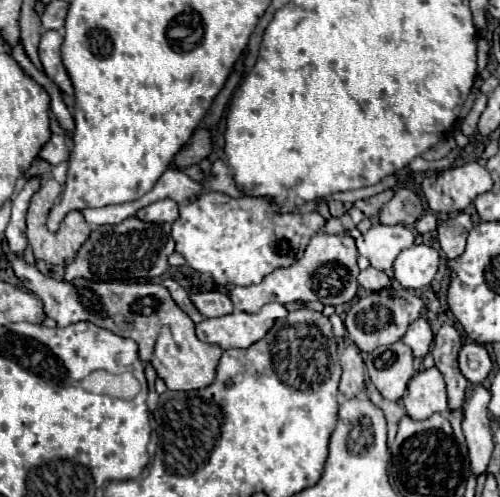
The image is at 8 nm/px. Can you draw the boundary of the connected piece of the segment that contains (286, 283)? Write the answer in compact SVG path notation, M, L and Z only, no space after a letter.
M315 234L303 254L301 260L297 260L293 266L289 268L279 268L275 272L271 272L269 276L263 278L261 284L255 286L235 286L231 290L231 302L237 310L241 312L259 312L259 308L267 302L279 302L279 304L289 304L295 300L303 300L303 302L321 302L321 304L331 304L331 306L339 306L339 304L347 304L355 298L357 294L357 276L359 276L359 266L357 266L357 246L355 240L351 236L331 236L331 234Z

